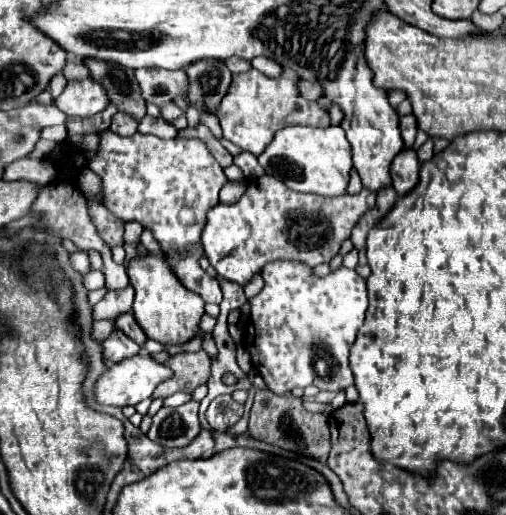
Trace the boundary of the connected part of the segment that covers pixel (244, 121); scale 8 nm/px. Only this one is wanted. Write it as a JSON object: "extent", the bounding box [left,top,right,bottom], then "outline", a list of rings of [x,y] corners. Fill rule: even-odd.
{"extent":[217,68,329,156],"outline":[[[285,68],[285,76],[267,78],[259,70],[249,70],[233,76],[229,92],[223,96],[217,116],[221,122],[223,138],[237,144],[241,150],[247,150],[255,156],[263,152],[263,148],[271,142],[273,134],[285,126],[293,124],[309,124],[309,126],[329,126],[327,110],[319,108],[317,102],[309,102],[297,92],[299,76],[293,70]]]}

